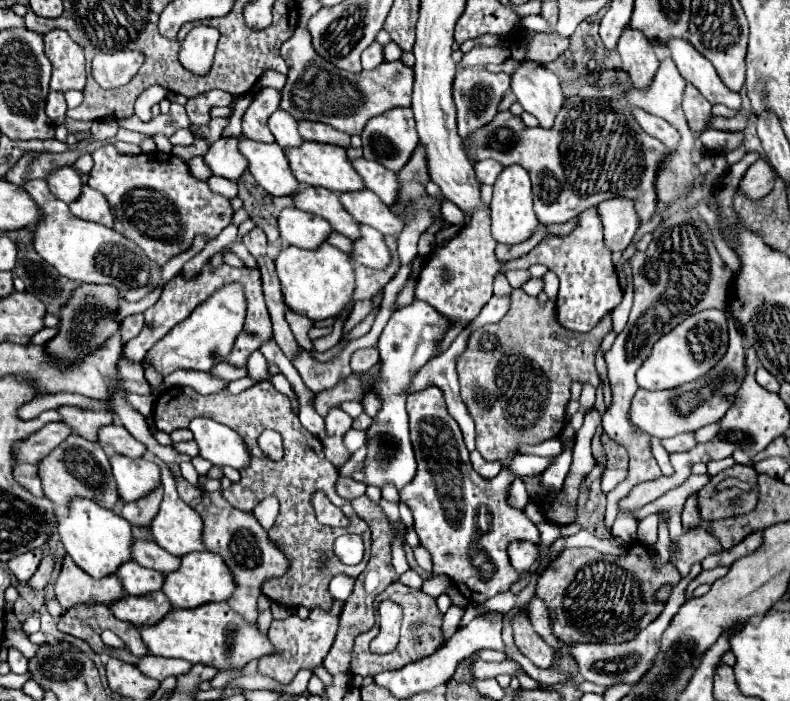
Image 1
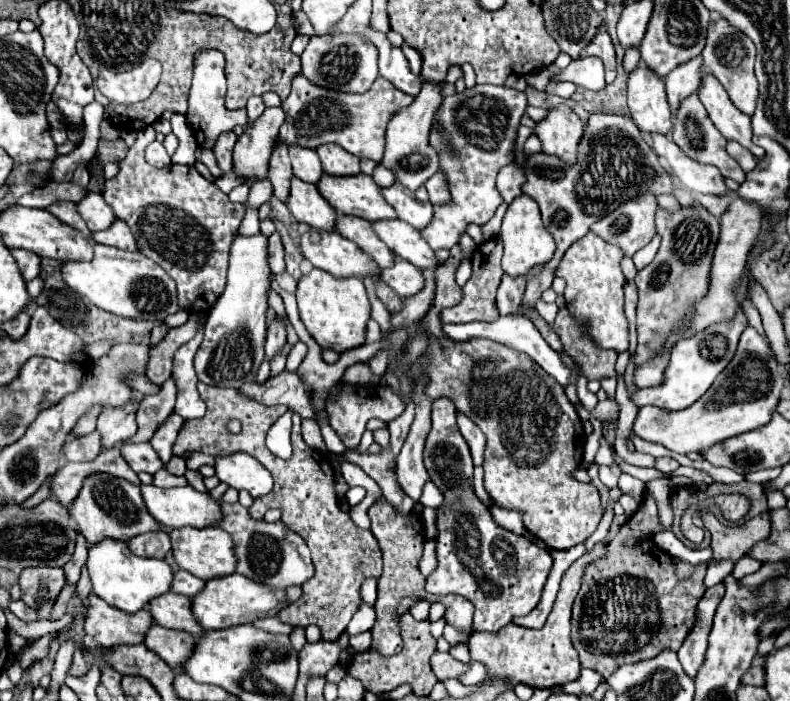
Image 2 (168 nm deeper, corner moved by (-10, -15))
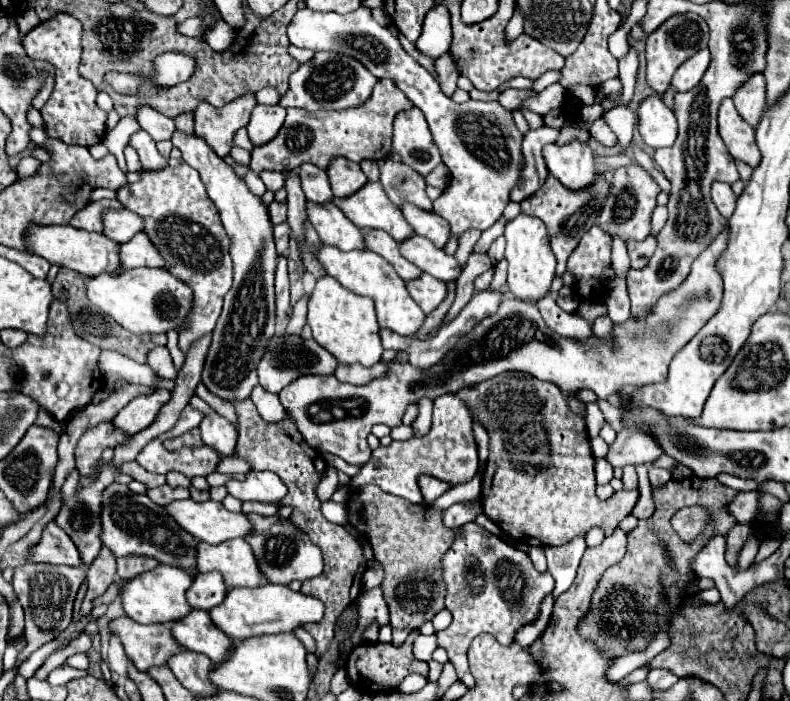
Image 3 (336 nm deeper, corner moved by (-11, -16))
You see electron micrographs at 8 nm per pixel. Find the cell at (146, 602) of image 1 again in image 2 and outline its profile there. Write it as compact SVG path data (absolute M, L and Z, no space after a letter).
M150 625L144 637L144 645L158 653L176 673L182 673L182 663L194 647L194 637L188 631L176 631L162 625Z

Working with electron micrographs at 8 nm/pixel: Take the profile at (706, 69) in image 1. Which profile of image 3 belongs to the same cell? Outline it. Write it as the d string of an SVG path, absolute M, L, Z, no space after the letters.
M723 100L719 108L719 134L735 160L755 168L761 162L761 152L755 144L755 128L751 128L735 110L733 100Z

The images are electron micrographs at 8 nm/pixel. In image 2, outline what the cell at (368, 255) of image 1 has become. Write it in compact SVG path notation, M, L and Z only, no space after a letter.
M394 257L394 267L382 269L380 271L380 279L382 283L386 283L390 289L394 289L400 297L408 297L414 295L422 289L424 285L424 277L420 273L418 267L414 267L412 263L406 263L402 257Z

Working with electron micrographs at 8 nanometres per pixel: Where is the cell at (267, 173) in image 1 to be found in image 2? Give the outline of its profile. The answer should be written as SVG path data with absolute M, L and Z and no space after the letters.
M292 175L290 193L286 197L286 207L298 219L318 229L334 229L336 211L328 205L328 201L318 193L318 189L310 183L302 183Z

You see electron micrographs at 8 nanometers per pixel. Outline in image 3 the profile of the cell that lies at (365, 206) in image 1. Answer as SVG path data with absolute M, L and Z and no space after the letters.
M417 234L411 236L411 240L405 240L403 244L399 244L399 250L417 268L443 282L457 280L461 274L461 266L455 260L455 256L445 254L441 248L437 248L431 240L423 236L417 236Z

